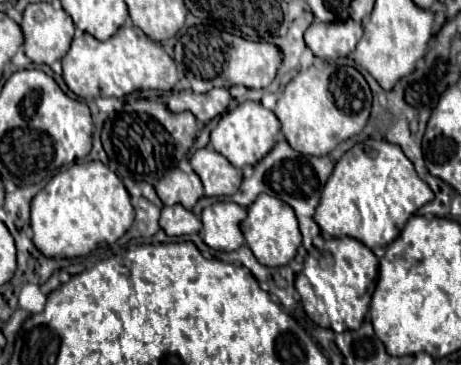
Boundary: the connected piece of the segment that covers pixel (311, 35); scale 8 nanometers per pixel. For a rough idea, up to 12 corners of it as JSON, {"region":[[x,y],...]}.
{"region":[[357,21],[313,23],[305,43],[319,59],[349,55],[363,35]]}

